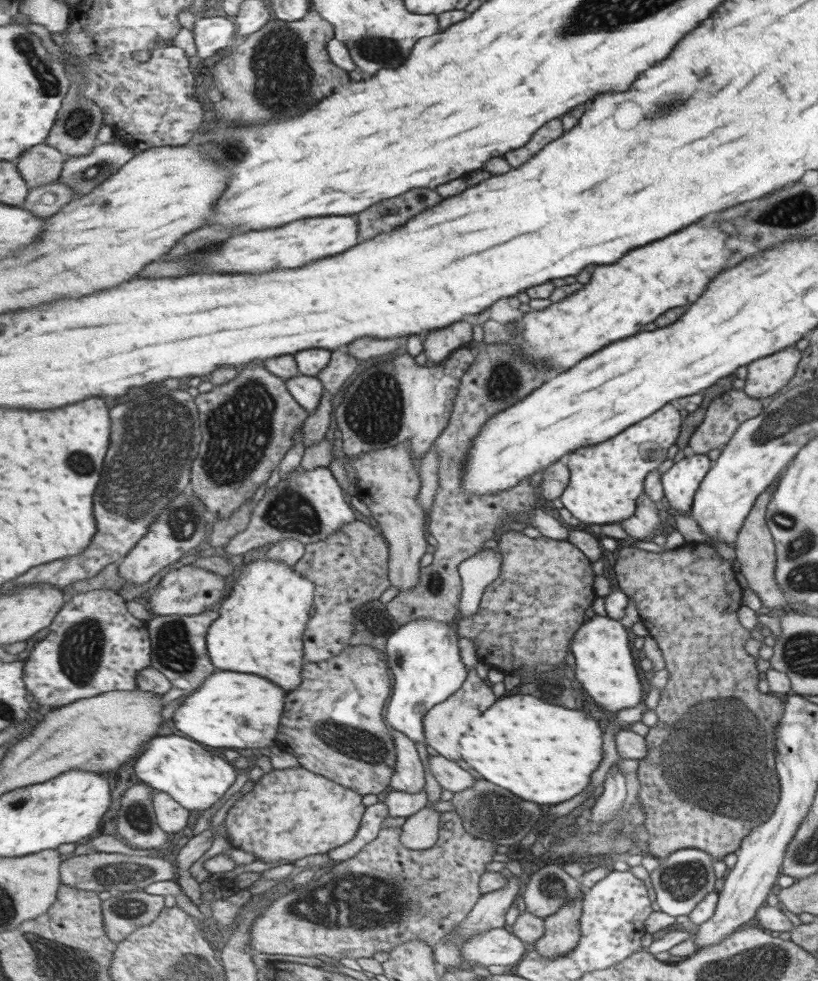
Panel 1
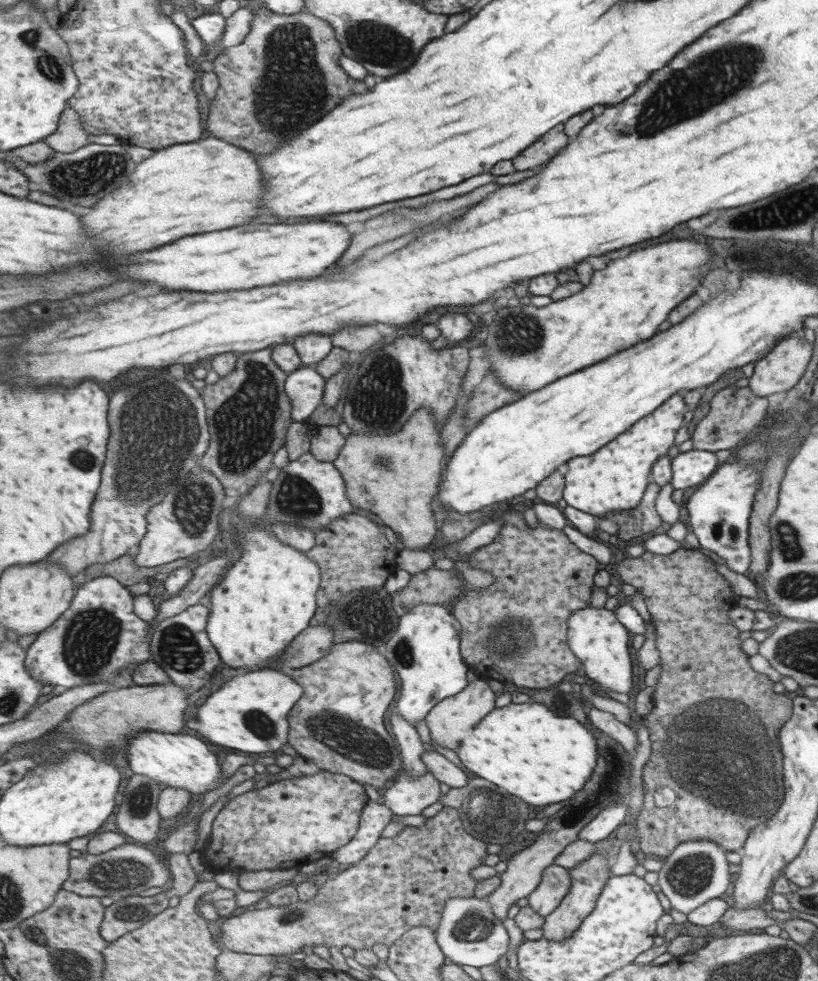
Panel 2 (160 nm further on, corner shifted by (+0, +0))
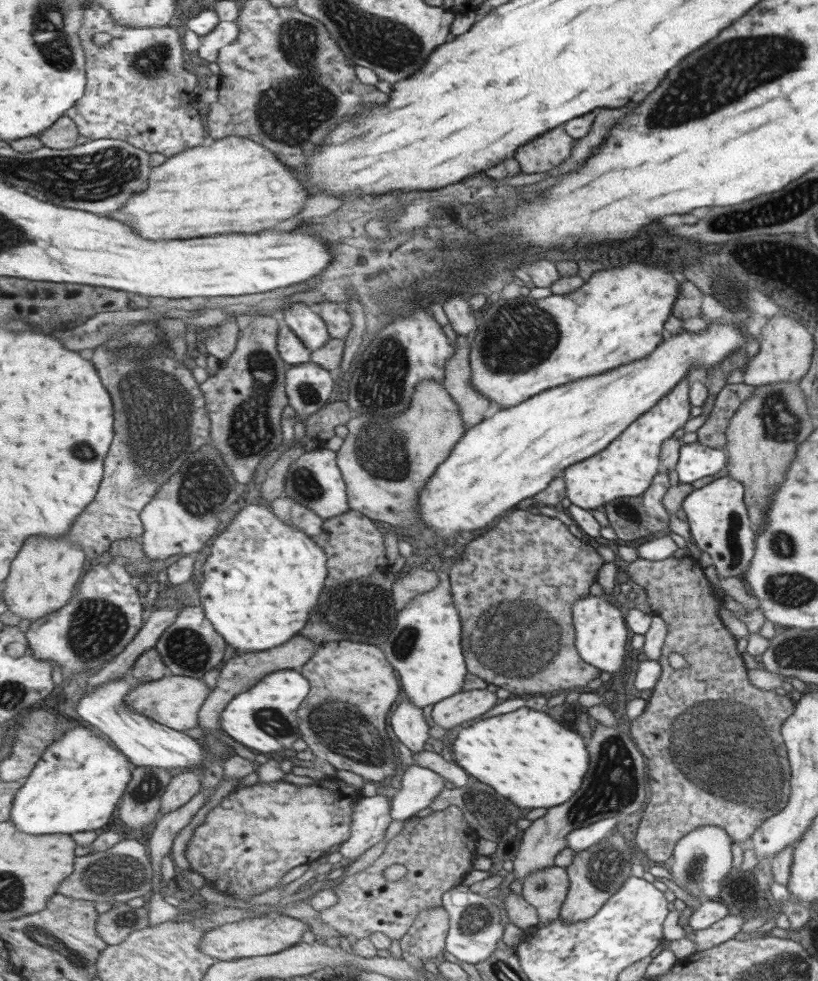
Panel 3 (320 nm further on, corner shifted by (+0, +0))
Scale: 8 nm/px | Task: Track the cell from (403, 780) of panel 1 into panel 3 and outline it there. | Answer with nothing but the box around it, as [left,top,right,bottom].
[390,699,428,754]

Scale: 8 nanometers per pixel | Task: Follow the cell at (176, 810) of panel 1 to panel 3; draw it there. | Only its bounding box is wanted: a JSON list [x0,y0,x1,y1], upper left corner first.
[161,772,202,814]

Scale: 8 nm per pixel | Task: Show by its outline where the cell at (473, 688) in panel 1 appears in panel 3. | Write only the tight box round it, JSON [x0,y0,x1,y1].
[431,690,495,728]

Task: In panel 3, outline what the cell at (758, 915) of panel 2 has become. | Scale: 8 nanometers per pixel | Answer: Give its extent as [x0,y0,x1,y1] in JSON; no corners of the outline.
[692,914,744,951]

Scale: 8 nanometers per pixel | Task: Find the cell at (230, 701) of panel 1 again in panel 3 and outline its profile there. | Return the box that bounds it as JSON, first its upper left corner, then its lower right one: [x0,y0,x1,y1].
[221,670,309,756]

